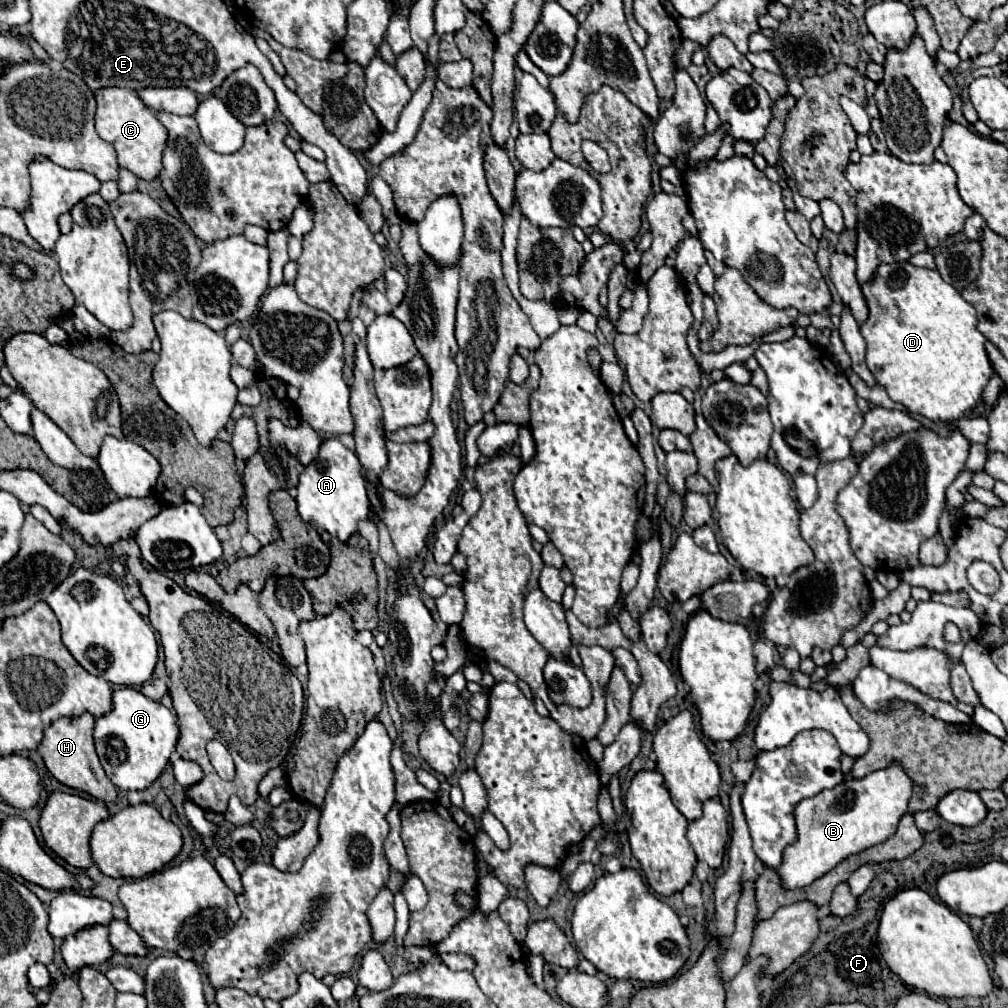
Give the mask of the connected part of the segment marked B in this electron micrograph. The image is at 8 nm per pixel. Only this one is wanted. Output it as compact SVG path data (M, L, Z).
M899 761L873 771L863 779L849 779L815 797L803 799L795 811L797 843L785 849L785 859L777 869L787 889L801 889L813 879L831 871L841 859L885 841L897 829L899 819L907 813L913 791L913 779Z

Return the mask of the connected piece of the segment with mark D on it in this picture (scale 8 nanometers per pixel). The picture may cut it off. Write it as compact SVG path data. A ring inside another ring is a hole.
M911 263L881 265L871 281L861 285L869 307L869 319L861 325L861 335L867 343L867 367L885 387L887 395L905 405L911 413L925 415L931 421L953 421L969 413L993 375L993 365L985 349L985 335L977 329L975 309L961 297L961 293L941 279L937 271L921 269Z

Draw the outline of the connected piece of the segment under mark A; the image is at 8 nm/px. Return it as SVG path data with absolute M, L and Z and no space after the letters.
M325 439L319 451L319 459L313 459L299 475L297 509L301 519L313 527L329 531L339 541L347 541L357 531L357 523L365 519L367 513L371 513L361 469L363 467L357 455L349 451L339 439Z

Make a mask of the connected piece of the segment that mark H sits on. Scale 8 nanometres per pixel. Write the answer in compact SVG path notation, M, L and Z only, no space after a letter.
M83 713L81 717L75 717L75 719L61 717L61 719L53 721L43 733L43 741L39 743L39 753L45 761L45 767L57 781L61 781L63 785L67 785L71 789L89 793L95 799L111 803L117 799L117 789L105 775L105 771L99 763L99 757L95 753L93 723L95 723L95 719L89 713Z

